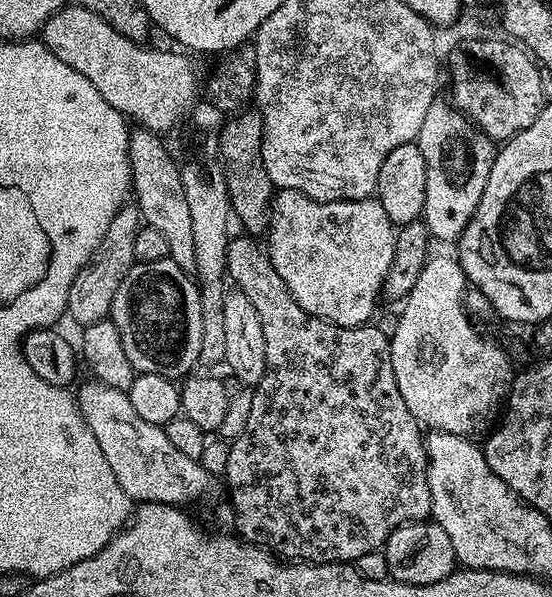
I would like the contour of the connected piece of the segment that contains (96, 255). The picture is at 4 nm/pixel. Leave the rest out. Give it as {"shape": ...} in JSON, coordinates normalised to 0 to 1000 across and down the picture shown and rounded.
{"shape":[[[228,340],[201,367],[201,380],[194,380],[194,394],[179,407],[179,414],[165,427],[165,434],[136,461],[121,494],[123,536],[141,538],[141,546],[152,548],[188,538],[203,526],[208,487],[216,487],[216,474],[223,474],[223,461],[245,441],[245,397],[255,385],[259,372],[255,355],[246,342]]]}

